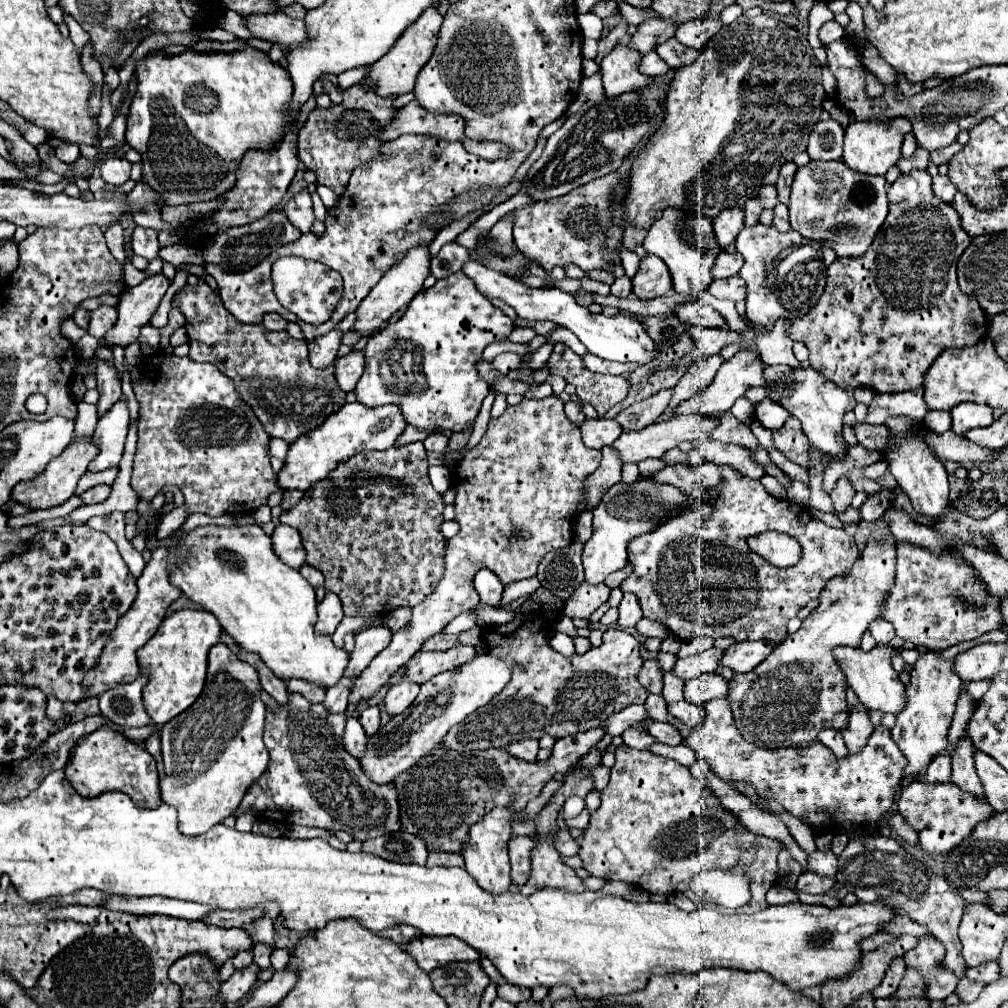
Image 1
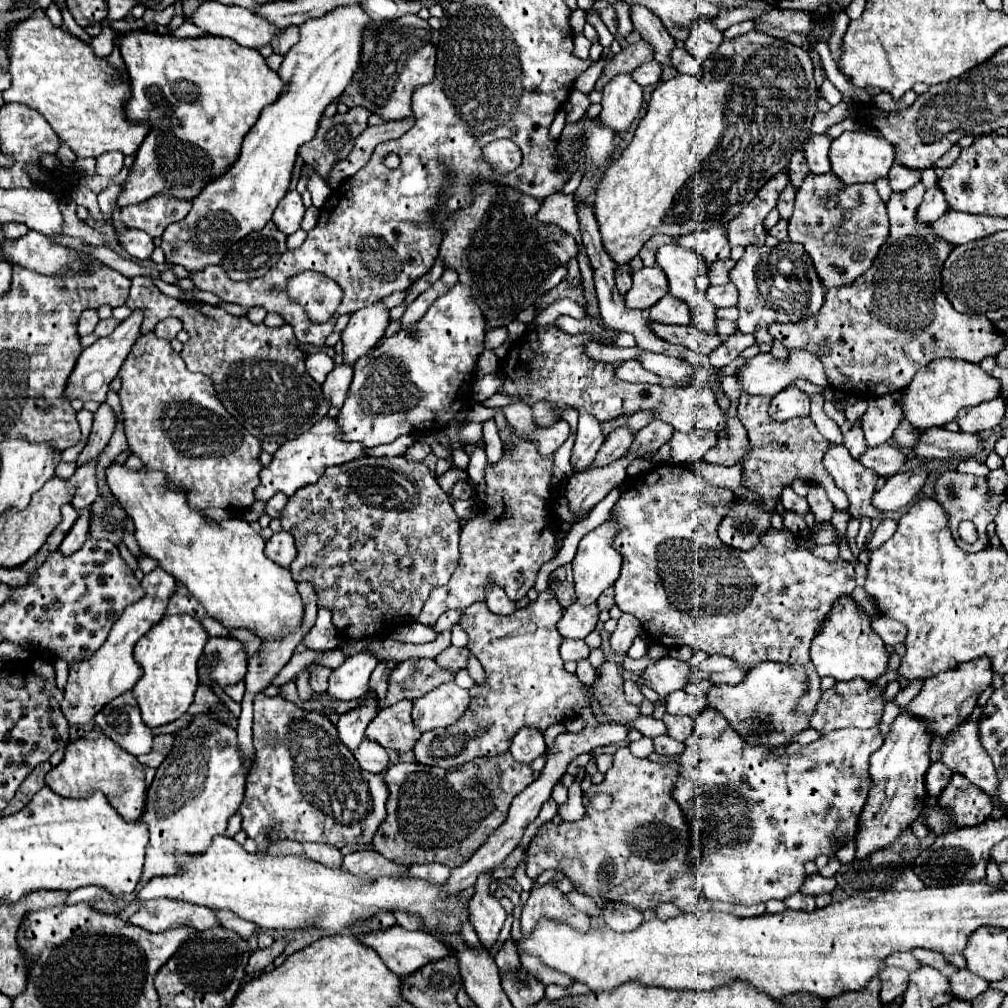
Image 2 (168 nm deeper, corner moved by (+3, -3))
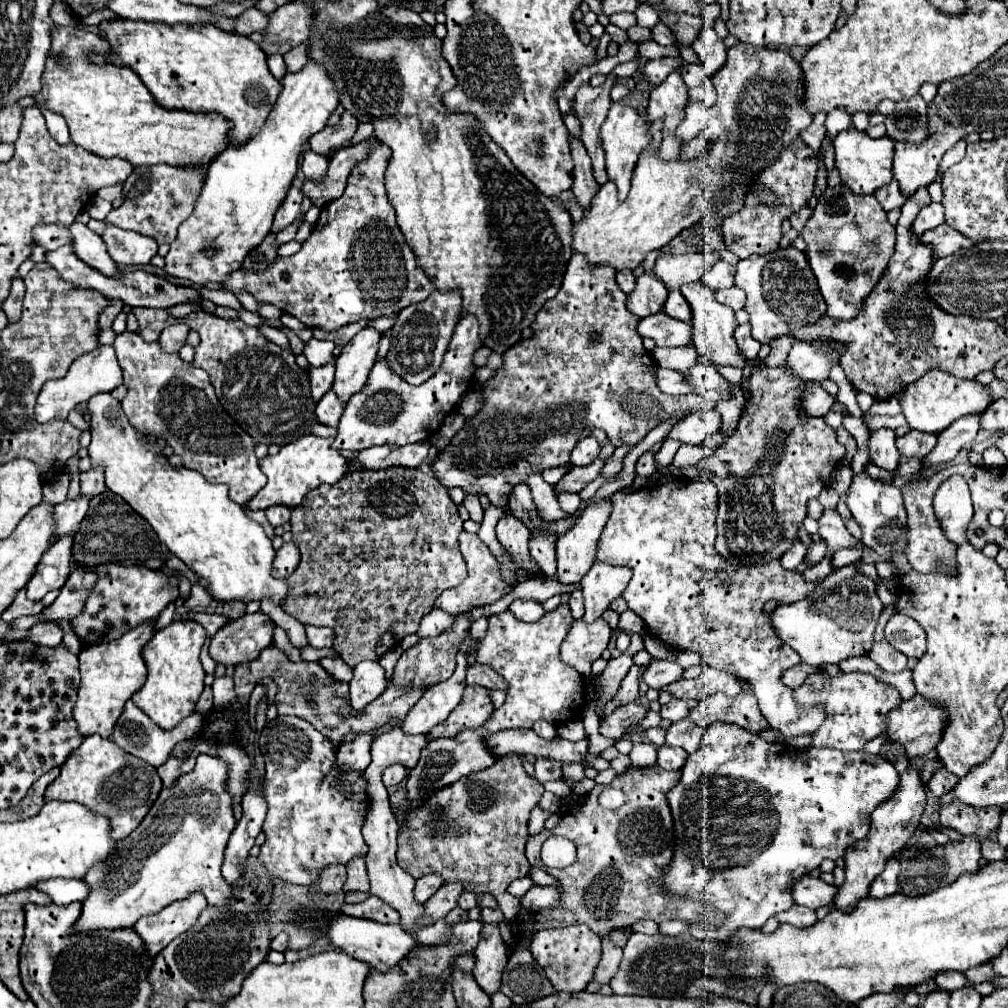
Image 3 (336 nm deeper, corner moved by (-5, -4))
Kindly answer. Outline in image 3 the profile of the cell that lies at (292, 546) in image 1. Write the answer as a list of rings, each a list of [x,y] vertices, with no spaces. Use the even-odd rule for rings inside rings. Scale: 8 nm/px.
[[[292,542],[282,544],[282,548],[276,552],[276,558],[274,558],[274,564],[272,564],[274,578],[286,578],[286,576],[290,576],[296,570],[298,562],[300,562],[298,548]]]

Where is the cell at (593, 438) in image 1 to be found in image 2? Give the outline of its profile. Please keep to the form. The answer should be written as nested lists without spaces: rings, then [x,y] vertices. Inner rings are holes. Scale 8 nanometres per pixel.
[[[580,413],[576,443],[574,443],[574,449],[572,449],[572,467],[576,471],[590,467],[592,461],[594,461],[594,455],[598,455],[600,447],[604,445],[604,439],[606,437],[602,433],[598,419],[594,419],[594,415]]]

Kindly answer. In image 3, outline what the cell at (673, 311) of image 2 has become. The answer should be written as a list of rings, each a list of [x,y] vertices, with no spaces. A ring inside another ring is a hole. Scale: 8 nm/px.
[[[672,290],[664,302],[664,312],[676,320],[682,320],[686,324],[692,322],[692,310],[690,304],[686,302],[686,298],[682,296],[680,290]]]

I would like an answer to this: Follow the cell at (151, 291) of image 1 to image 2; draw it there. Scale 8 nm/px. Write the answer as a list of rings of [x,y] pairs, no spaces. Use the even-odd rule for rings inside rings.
[[[132,311],[130,317],[126,317],[124,321],[120,321],[120,325],[112,331],[112,335],[98,339],[94,345],[90,345],[88,349],[82,351],[70,379],[66,385],[66,397],[68,399],[80,399],[80,401],[98,401],[102,403],[106,399],[108,393],[108,385],[110,381],[116,377],[116,373],[120,371],[124,359],[128,357],[132,345],[136,343],[136,339],[140,337],[140,325],[142,325],[142,315],[144,311]]]

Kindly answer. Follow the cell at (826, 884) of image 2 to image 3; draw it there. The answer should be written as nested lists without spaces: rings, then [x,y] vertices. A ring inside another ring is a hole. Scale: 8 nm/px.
[[[804,876],[802,880],[798,880],[792,888],[792,896],[794,902],[806,908],[820,908],[820,906],[830,906],[834,896],[836,896],[836,886],[822,882],[820,878],[810,878]]]

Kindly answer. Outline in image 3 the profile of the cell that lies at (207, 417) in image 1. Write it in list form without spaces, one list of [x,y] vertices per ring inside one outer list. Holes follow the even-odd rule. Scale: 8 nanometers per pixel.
[[[132,332],[118,334],[114,348],[122,366],[124,386],[128,388],[122,410],[136,430],[162,436],[182,456],[186,468],[198,470],[212,484],[228,484],[230,498],[242,506],[264,488],[266,476],[254,456],[254,440],[244,430],[238,430],[220,406],[214,386],[202,368],[182,362],[178,354],[168,354],[158,342],[144,342],[142,336]]]

